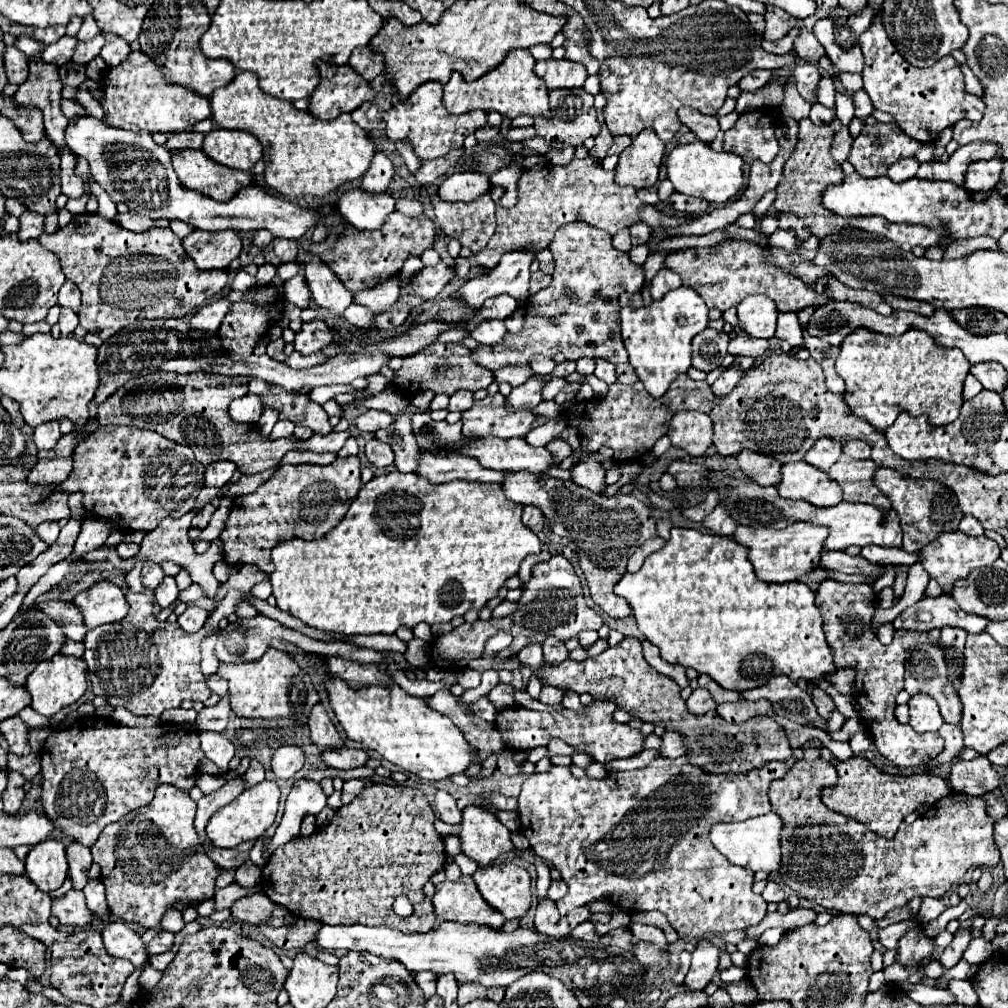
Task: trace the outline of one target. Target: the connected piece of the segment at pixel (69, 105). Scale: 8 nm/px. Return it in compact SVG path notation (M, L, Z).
M63 99L61 101L61 107L63 107L63 113L65 113L65 117L83 117L83 115L87 115L87 109L83 107L83 105L79 105L79 103L75 103L75 101L67 101L67 99Z

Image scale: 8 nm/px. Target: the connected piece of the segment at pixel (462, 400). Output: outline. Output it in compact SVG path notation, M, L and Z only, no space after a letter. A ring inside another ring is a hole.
M461 389L461 391L457 391L457 393L453 393L451 395L451 401L449 401L449 411L459 411L459 413L463 413L463 411L467 411L471 405L473 405L473 393L469 393L469 391L465 391L465 389Z

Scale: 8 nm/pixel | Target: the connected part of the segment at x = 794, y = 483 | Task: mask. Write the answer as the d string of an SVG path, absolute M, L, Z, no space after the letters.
M805 461L783 465L781 475L777 491L785 499L803 499L815 507L833 507L841 503L841 487L829 483L827 473Z

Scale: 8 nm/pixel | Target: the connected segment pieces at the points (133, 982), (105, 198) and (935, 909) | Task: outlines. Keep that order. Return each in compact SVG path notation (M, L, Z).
M139 967L135 969L135 973L125 981L125 987L123 987L123 993L121 993L121 999L119 999L119 1003L133 1003L135 1001L135 997L139 995L139 983L137 983L137 979L139 979L139 971L143 971L143 967Z
M91 181L91 195L95 195L99 199L99 215L105 219L115 219L117 209L115 209L113 199L105 191L101 191L101 187L97 187L97 183L93 183L93 181Z
M925 897L919 913L917 913L917 919L919 923L929 923L933 919L937 919L941 913L945 911L945 903L941 899L933 899L933 897Z

